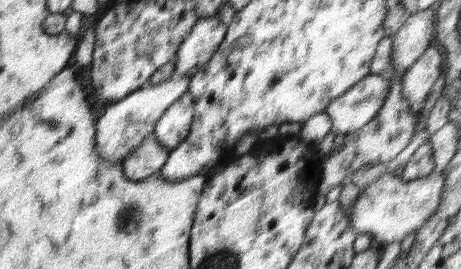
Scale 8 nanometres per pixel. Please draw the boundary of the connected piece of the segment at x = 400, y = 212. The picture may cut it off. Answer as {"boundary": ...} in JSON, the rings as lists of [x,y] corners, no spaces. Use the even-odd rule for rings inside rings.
{"boundary":[[[385,172],[370,185],[361,189],[359,198],[353,205],[350,226],[357,233],[371,235],[374,244],[381,248],[390,243],[400,242],[418,229],[435,213],[441,201],[444,175],[431,172],[413,181],[404,181],[393,173]]]}

